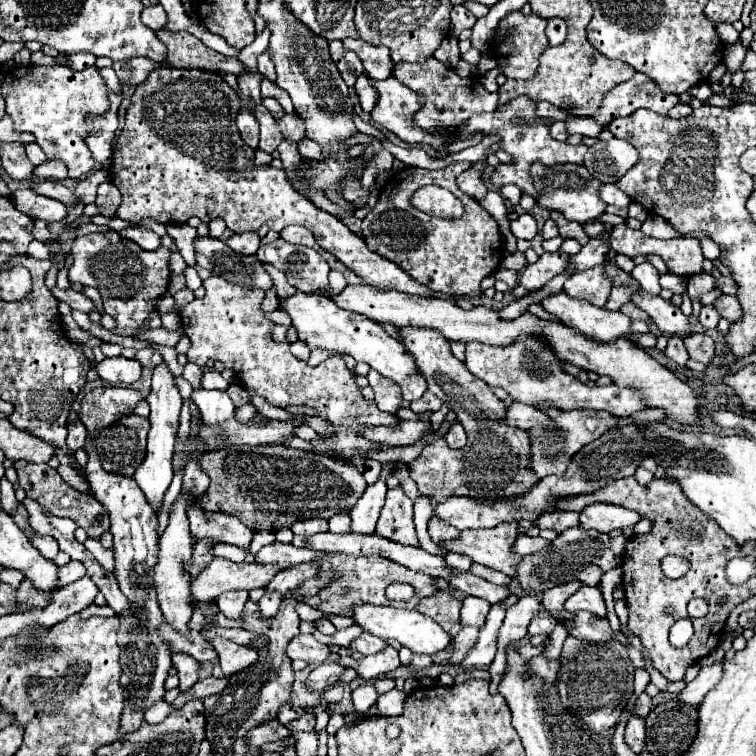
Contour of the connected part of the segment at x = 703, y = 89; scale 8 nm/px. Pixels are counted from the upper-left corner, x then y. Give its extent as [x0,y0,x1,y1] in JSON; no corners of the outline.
[690,83,714,103]

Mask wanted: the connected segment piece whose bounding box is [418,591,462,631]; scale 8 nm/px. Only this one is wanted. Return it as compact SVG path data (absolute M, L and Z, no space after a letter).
M440 591L432 597L426 597L418 603L420 613L430 615L434 621L438 621L440 625L444 625L446 631L450 631L452 623L460 621L460 601L456 601L450 593Z

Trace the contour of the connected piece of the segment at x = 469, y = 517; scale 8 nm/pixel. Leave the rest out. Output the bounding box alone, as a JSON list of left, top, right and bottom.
[434,497,514,529]

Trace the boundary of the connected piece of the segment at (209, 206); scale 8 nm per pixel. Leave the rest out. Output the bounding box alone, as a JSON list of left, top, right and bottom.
[108,67,434,297]

